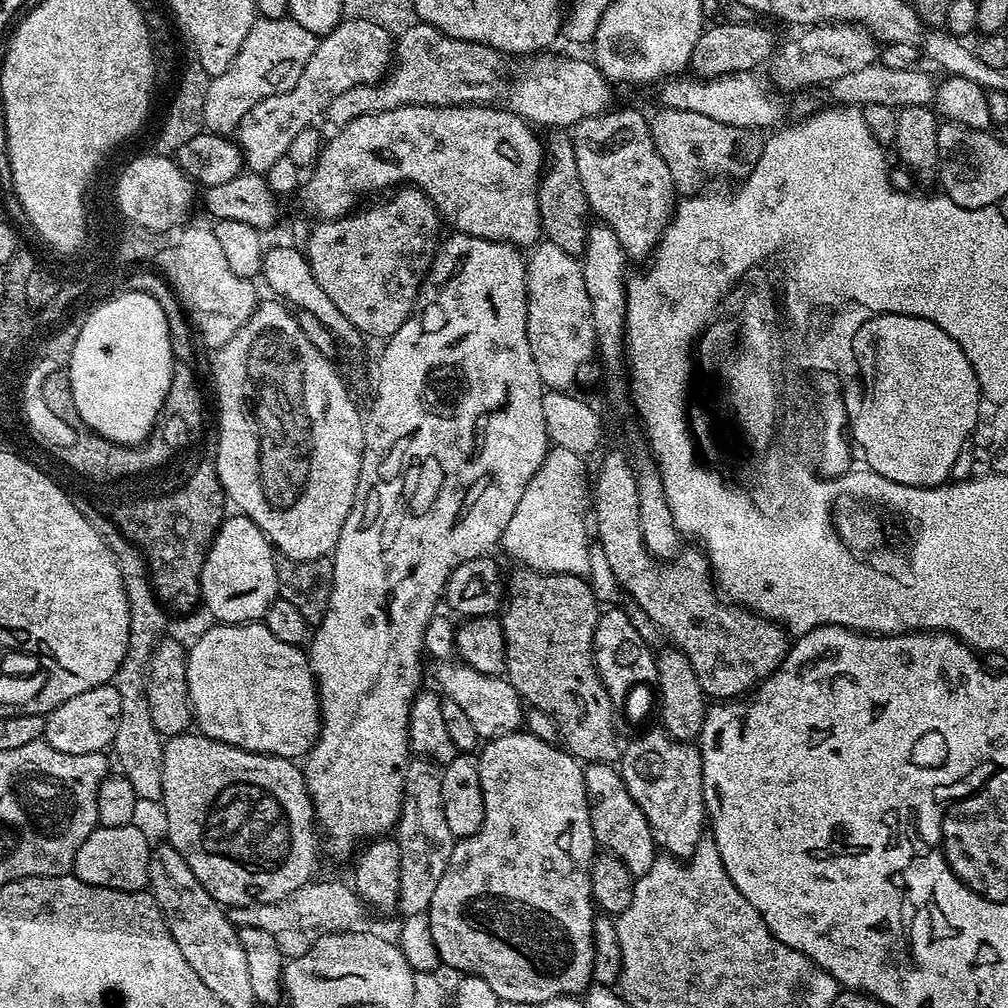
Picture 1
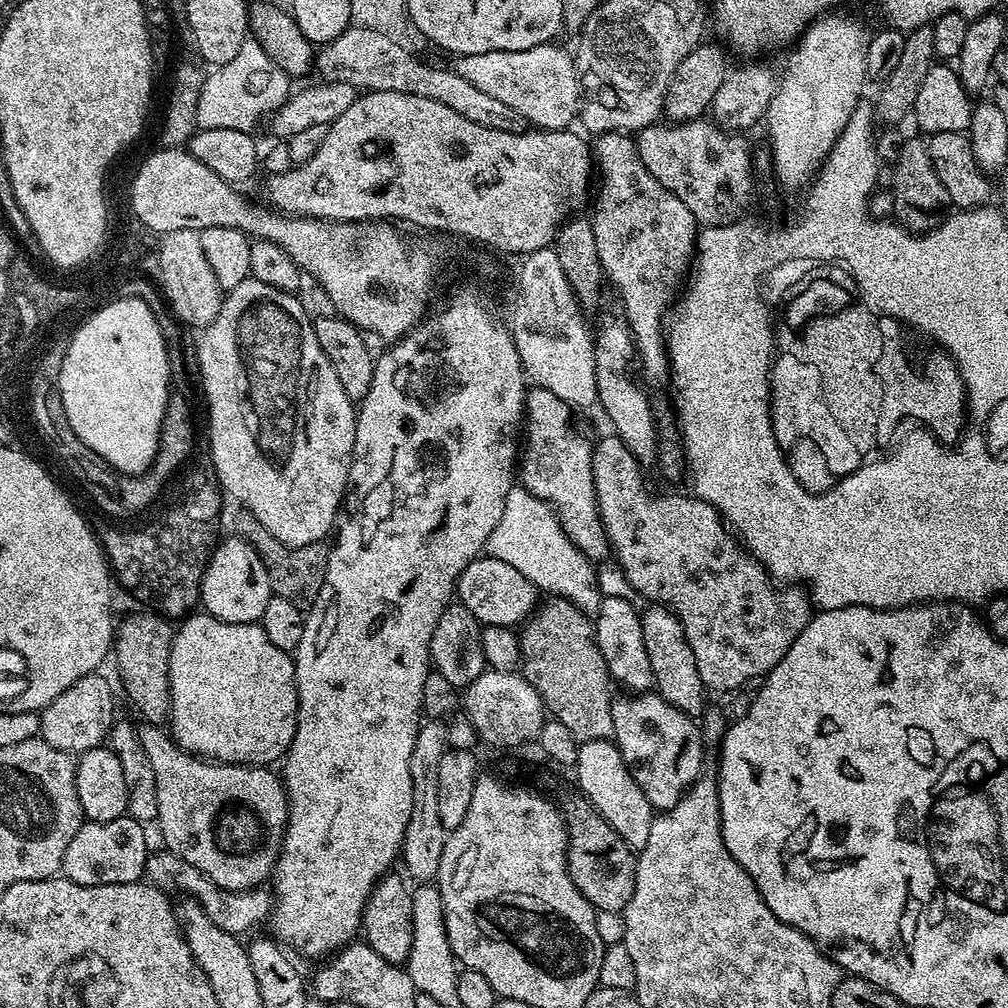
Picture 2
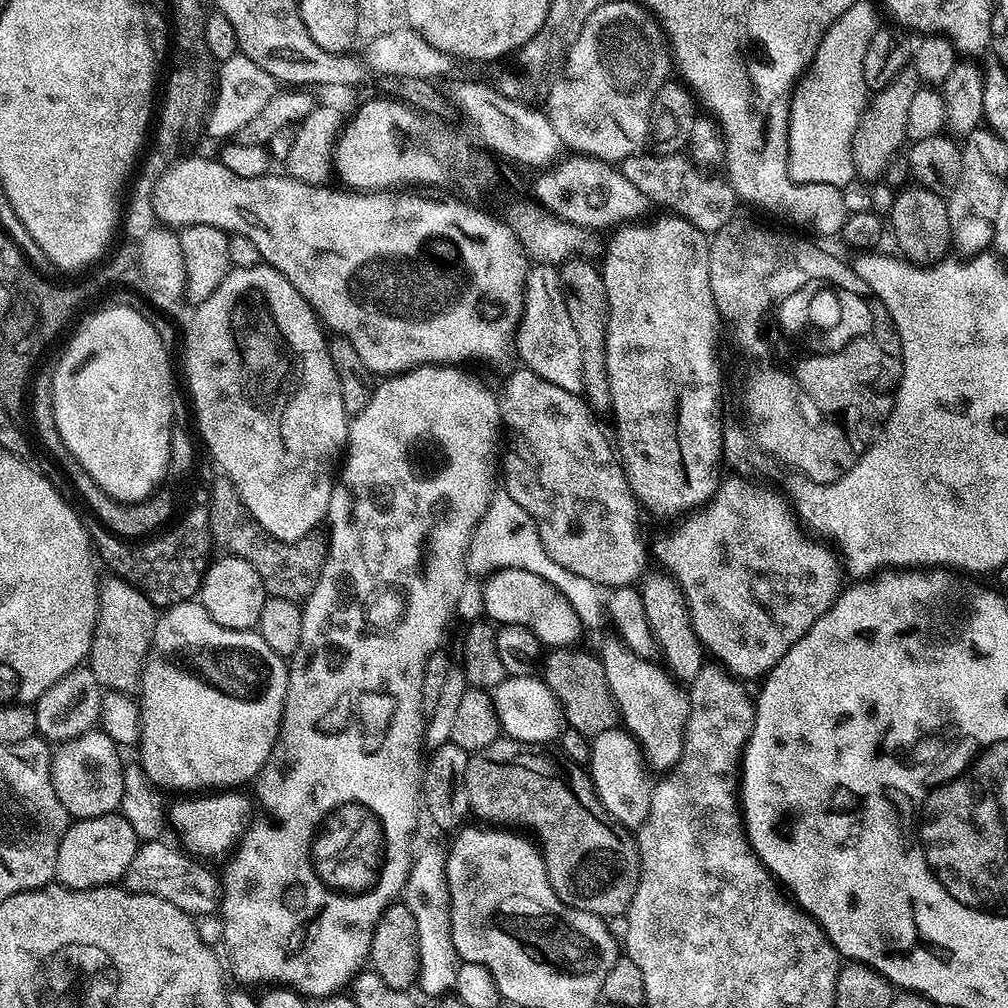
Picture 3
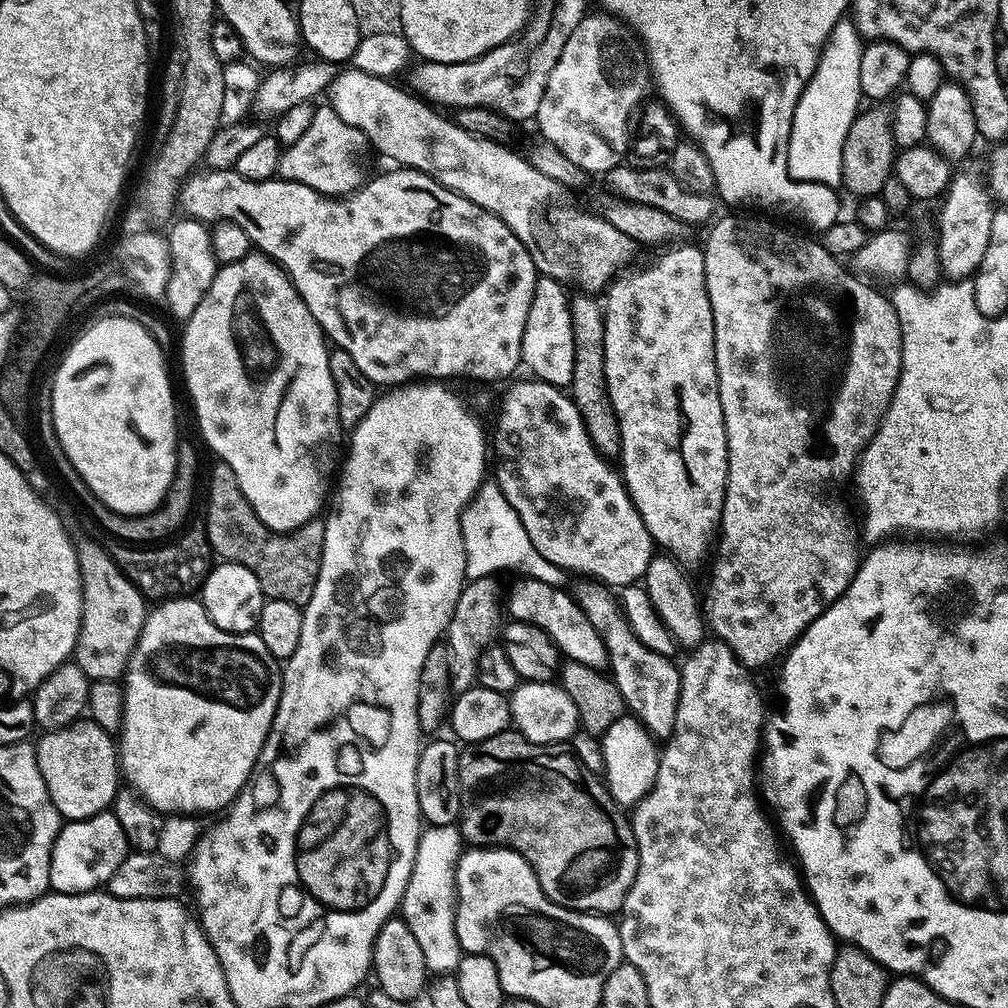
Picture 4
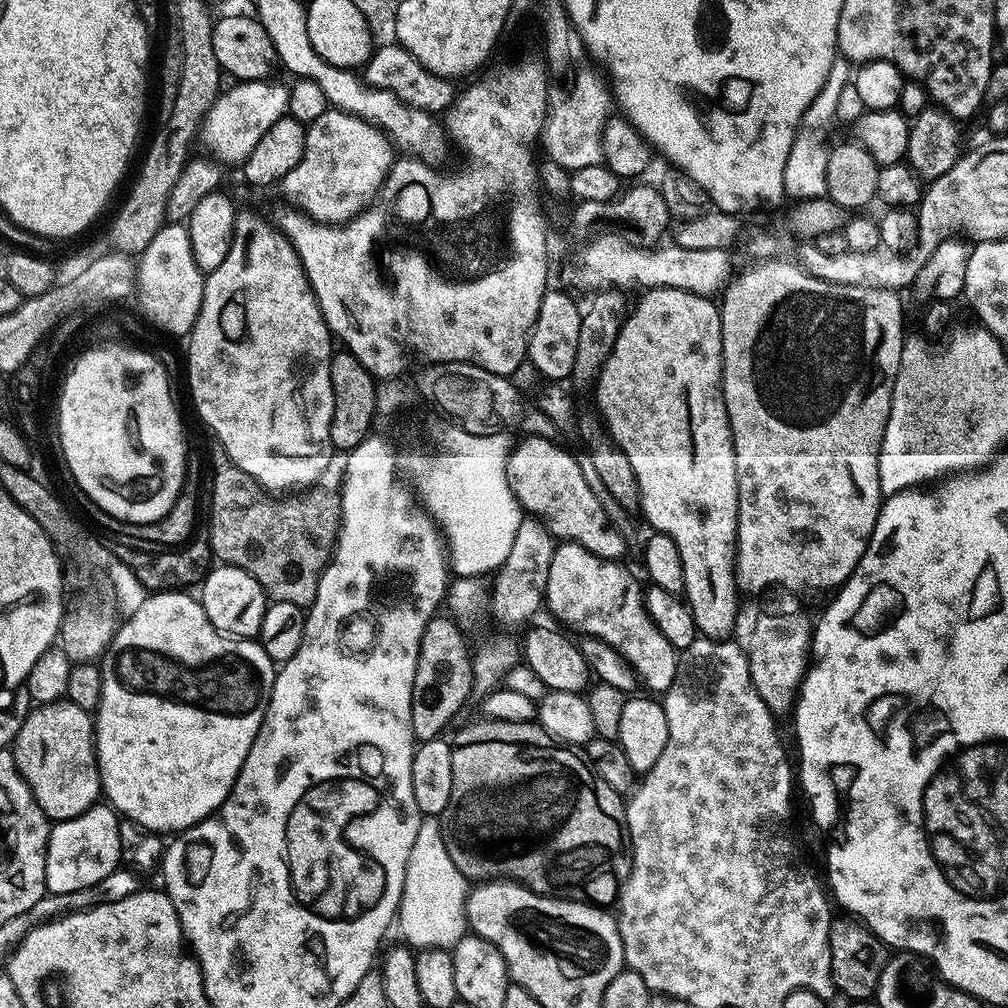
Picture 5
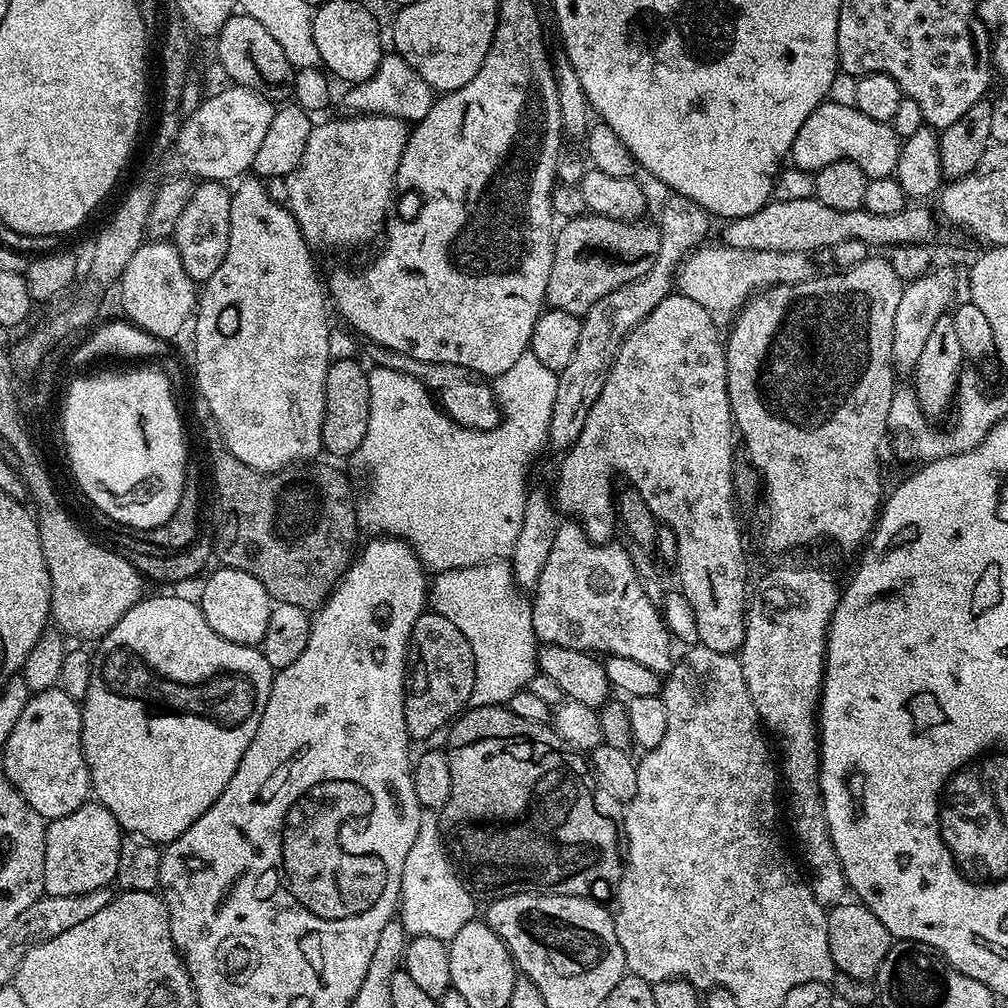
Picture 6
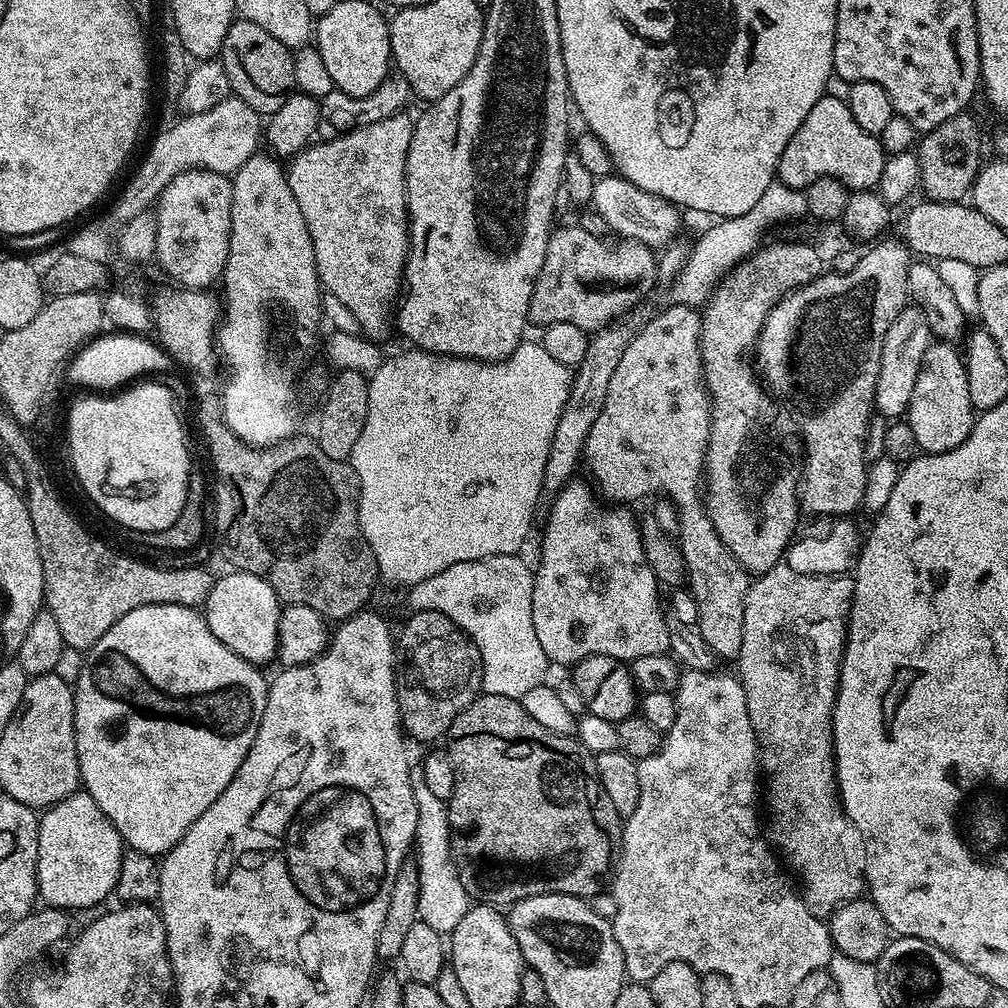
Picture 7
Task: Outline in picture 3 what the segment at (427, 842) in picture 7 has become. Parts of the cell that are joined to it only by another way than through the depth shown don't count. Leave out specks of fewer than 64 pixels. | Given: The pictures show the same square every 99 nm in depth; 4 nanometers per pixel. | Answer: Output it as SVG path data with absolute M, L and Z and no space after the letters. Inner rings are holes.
M428 844L415 853L412 866L408 870L408 881L404 884L402 903L414 914L418 925L416 941L420 955L418 988L428 996L443 998L452 992L458 957L454 950L454 938L450 930L450 890L446 882L446 862L448 857L443 847Z

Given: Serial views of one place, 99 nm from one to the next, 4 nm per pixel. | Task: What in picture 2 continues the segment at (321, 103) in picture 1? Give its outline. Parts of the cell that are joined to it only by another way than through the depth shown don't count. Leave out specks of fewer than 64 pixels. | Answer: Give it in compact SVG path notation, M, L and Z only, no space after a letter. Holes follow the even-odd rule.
M350 26L338 38L319 49L314 68L324 75L321 77L325 81L341 80L353 84L358 90L394 90L402 94L418 94L422 98L431 98L434 102L442 102L442 106L450 106L450 110L462 114L462 118L478 122L478 126L511 132L521 127L520 115L510 110L510 106L505 106L498 98L478 90L478 86L466 82L466 78L462 78L451 67L435 68L432 64L423 64L418 57L411 56L400 42L395 36L378 34L378 30Z

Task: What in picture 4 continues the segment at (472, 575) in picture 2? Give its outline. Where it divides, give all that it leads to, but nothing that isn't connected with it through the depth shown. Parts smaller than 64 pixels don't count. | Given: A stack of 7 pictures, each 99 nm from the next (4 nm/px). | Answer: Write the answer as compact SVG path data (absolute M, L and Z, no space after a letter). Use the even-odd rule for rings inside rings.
M520 578L520 581L513 586L509 598L507 595L507 615L509 612L509 617L512 620L538 626L538 630L545 632L571 663L601 670L607 669L608 651L598 634L598 630L594 630L590 618L586 618L586 614L580 609L575 595L571 591L563 592L564 590L563 587L550 582Z

